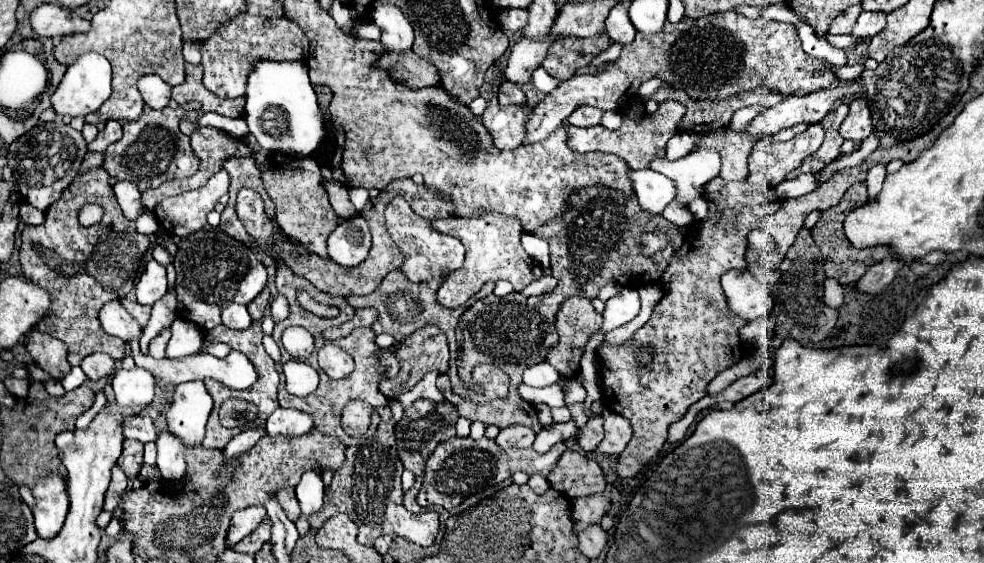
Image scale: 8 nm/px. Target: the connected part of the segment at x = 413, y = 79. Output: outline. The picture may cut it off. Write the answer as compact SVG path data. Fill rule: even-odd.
M413 51L407 53L383 53L375 65L379 69L385 69L395 83L403 83L409 89L421 89L421 87L433 87L439 83L437 69L415 55Z

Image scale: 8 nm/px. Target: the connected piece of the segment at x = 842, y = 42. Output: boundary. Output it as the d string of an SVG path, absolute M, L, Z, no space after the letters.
M825 35L825 39L829 45L839 47L839 49L849 49L849 47L855 47L857 43L857 39L851 35Z

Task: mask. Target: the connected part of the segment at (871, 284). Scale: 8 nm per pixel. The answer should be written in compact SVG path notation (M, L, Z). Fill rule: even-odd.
M889 257L881 263L875 263L867 269L867 273L855 283L855 289L861 293L879 293L883 291L893 279L895 273L903 267L903 263L895 257Z

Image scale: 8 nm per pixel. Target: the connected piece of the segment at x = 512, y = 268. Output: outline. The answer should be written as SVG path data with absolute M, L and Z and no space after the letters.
M485 213L481 217L469 217L469 219L461 219L461 217L451 217L451 219L437 219L433 221L433 227L457 237L465 249L465 263L461 269L457 269L455 273L449 273L449 277L443 281L443 285L437 291L437 301L447 307L447 309L457 309L461 305L467 303L467 299L471 295L475 295L483 283L487 281L499 281L499 279L507 279L513 283L515 291L523 291L531 281L537 279L535 275L535 261L525 253L525 249L521 247L519 239L521 239L521 227L519 221L513 217L505 217L505 215L495 215L495 213Z

